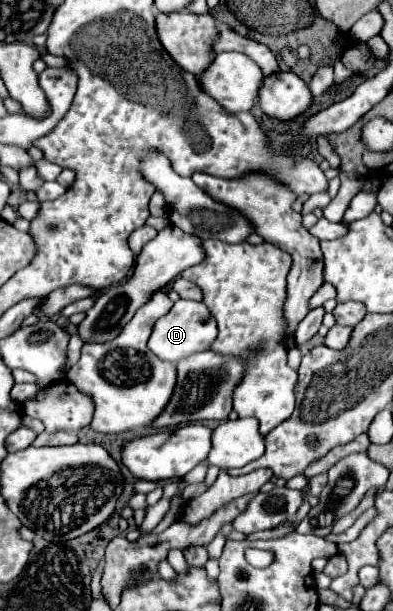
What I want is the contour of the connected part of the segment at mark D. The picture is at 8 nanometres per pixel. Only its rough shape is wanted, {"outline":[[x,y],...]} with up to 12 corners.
{"outline":[[179,299],[155,323],[149,349],[177,363],[207,351],[217,323],[205,303]]}

